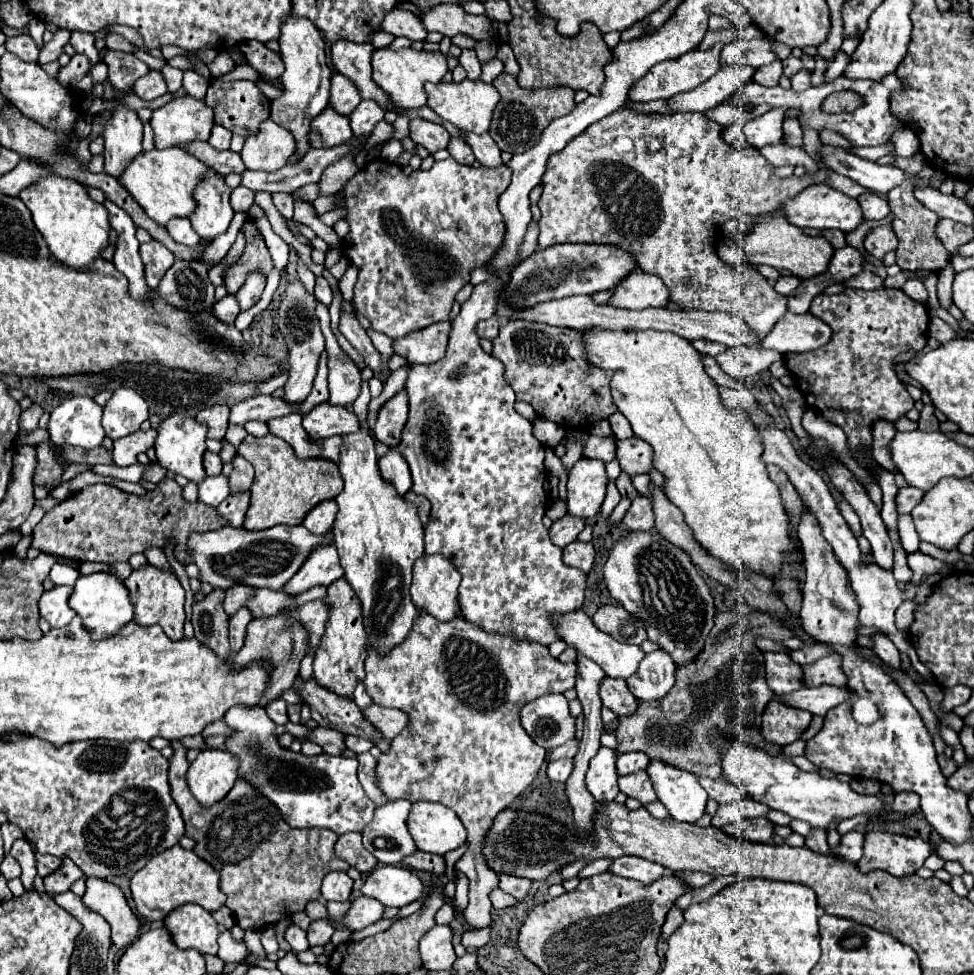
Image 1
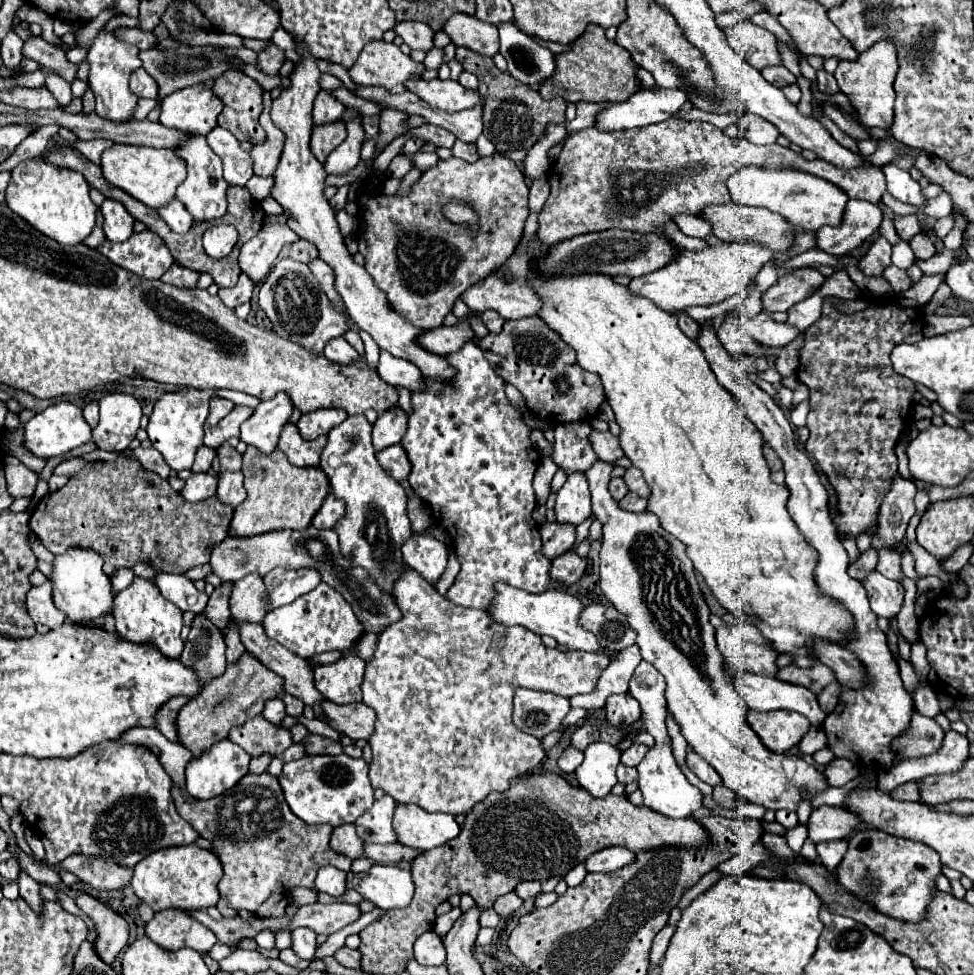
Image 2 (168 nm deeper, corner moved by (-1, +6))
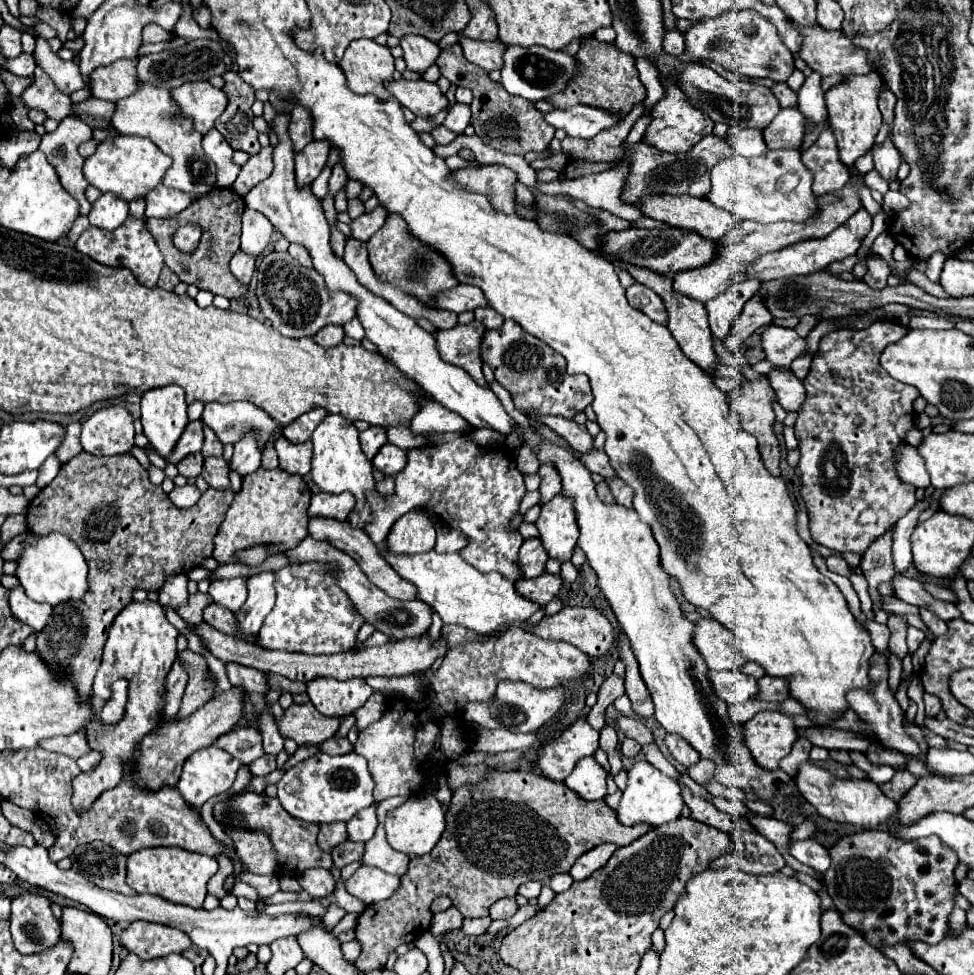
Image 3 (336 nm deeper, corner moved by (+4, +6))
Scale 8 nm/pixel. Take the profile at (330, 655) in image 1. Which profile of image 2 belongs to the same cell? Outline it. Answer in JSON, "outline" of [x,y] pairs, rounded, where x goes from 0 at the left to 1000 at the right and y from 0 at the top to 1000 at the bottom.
{"outline":[[[364,662],[354,668],[354,674],[350,678],[340,680],[340,682],[330,682],[323,686],[323,707],[332,713],[332,717],[342,719],[346,723],[371,719],[371,698],[373,698],[373,690],[375,690],[375,680],[367,672],[360,670],[362,666],[364,666]]]}

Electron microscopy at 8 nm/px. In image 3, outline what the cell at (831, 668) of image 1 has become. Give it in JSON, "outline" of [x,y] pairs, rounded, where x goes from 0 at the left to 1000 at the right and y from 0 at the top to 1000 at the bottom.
{"outline":[[[784,692],[782,696],[778,696],[780,701],[780,715],[784,719],[805,719],[811,715],[811,705],[809,698],[805,694],[791,694]]]}

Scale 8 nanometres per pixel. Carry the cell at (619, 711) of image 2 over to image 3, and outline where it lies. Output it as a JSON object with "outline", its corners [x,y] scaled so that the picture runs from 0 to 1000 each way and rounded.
{"outline":[[[637,733],[637,735],[632,737],[632,744],[634,744],[634,748],[637,748],[643,756],[655,760],[657,764],[663,764],[663,762],[669,762],[669,760],[671,760],[671,758],[669,758],[669,750],[667,750],[661,742],[653,742],[653,739],[647,737],[647,735]]]}

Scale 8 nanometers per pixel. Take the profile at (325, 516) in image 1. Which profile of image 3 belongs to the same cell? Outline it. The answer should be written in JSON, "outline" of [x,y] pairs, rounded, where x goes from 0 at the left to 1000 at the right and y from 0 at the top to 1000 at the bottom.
{"outline":[[[324,506],[320,508],[316,528],[318,530],[335,530],[335,532],[345,532],[353,534],[357,526],[361,524],[363,518],[361,506],[349,506],[349,508],[339,508],[339,506]]]}

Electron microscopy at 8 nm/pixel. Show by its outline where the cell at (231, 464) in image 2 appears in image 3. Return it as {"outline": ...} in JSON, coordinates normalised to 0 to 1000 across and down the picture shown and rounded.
{"outline":[[[209,436],[209,446],[211,446],[211,450],[209,450],[209,458],[207,458],[207,467],[209,469],[228,469],[228,454],[226,454],[226,450],[218,444],[218,440],[214,440],[211,436]]]}

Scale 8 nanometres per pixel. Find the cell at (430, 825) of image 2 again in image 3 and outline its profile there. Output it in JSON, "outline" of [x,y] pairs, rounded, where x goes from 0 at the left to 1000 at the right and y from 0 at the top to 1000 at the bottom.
{"outline":[[[429,813],[427,817],[421,817],[415,826],[398,832],[396,842],[396,858],[398,865],[417,877],[437,877],[444,873],[444,869],[452,863],[456,850],[458,850],[458,840],[452,822],[444,813]]]}

